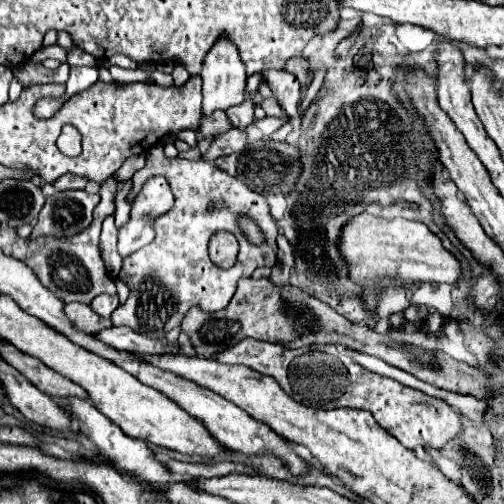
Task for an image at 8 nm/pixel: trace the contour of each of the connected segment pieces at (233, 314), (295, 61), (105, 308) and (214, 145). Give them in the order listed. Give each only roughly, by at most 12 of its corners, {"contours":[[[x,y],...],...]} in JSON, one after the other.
{"contours":[[[244,279],[180,325],[198,355],[246,337],[344,345],[478,399],[488,379],[442,351],[352,323],[294,285]],[[300,57],[288,59],[284,71],[294,73],[300,83],[308,81],[310,65]],[[98,295],[90,305],[100,317],[110,317],[118,295]],[[230,129],[214,137],[208,151],[202,155],[214,161],[222,155],[240,153],[246,133]]]}

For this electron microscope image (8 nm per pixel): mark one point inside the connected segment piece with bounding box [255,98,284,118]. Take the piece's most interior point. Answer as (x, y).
(270, 106)

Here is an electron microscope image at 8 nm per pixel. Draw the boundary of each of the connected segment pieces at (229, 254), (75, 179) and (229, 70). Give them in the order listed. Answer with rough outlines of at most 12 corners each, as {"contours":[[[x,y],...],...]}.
{"contours":[[[218,231],[208,245],[214,263],[234,263],[234,237]],[[62,175],[54,183],[56,191],[84,189],[88,179]],[[232,39],[202,65],[202,111],[240,105],[246,67]]]}

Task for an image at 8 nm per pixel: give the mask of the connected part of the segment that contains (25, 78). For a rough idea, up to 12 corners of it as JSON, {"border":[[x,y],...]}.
{"border":[[22,63],[14,77],[26,89],[42,83],[66,83],[70,65],[50,71],[40,63]]}

